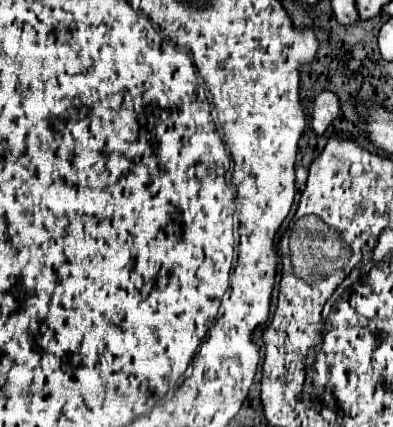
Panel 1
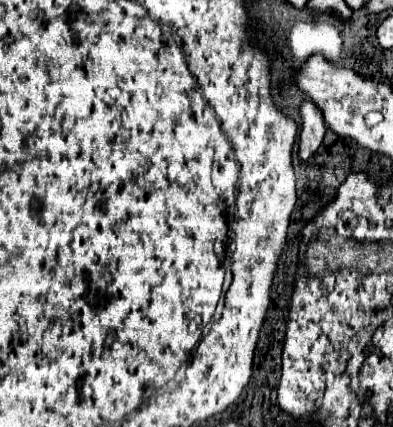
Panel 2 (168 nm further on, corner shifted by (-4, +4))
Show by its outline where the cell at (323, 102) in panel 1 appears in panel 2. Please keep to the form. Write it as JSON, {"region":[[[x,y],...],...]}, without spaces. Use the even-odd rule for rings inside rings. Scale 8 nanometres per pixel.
{"region":[[[301,102],[299,106],[301,116],[301,132],[299,132],[299,160],[307,162],[309,156],[321,146],[325,124],[319,108],[311,106],[311,102]]]}

